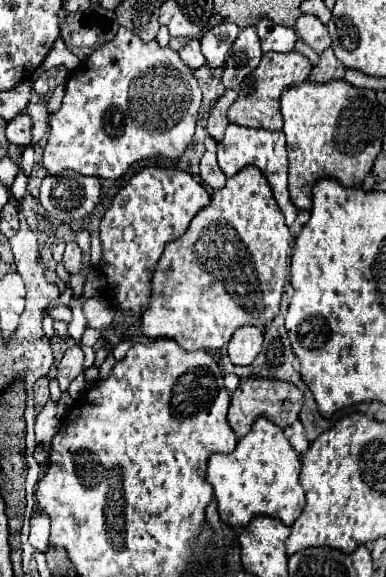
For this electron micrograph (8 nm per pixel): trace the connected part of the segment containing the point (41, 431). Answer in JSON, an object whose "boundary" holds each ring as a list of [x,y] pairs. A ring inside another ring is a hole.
{"boundary":[[[50,399],[44,409],[36,415],[34,431],[36,431],[36,441],[38,443],[50,443],[52,437],[58,433],[60,421],[56,417],[56,403]]]}

